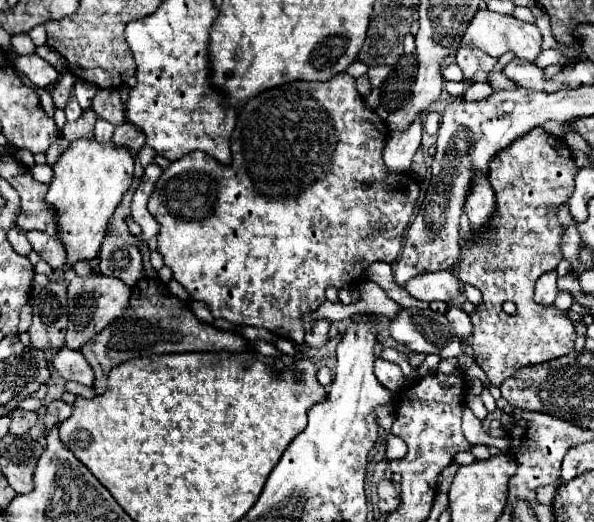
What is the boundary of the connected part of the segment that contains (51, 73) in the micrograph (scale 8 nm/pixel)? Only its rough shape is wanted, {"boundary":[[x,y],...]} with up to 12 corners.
{"boundary":[[40,55],[16,59],[16,69],[26,73],[38,87],[48,87],[58,79],[52,67]]}

